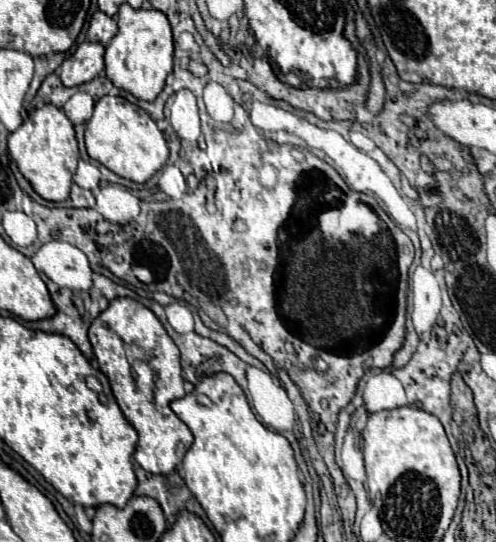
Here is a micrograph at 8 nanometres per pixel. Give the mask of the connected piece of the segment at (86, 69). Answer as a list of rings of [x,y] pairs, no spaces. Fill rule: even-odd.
[[[85,41],[61,63],[61,81],[65,87],[75,87],[91,81],[103,69],[105,47],[101,43]]]

